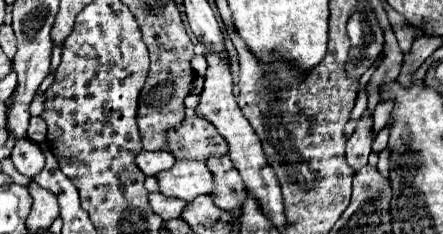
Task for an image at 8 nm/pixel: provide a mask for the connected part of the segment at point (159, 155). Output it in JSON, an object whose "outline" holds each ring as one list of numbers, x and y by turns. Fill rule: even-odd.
{"outline":[[143,150,135,164,141,168,141,172,145,176,157,176,163,170,171,170,175,164,175,156,169,150,155,150,155,152,147,152]]}

